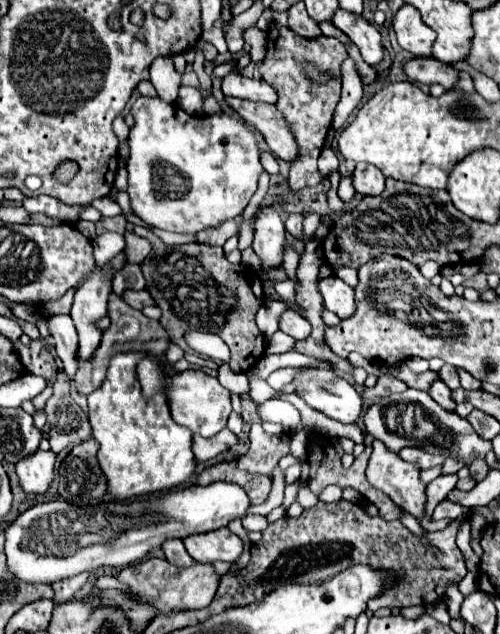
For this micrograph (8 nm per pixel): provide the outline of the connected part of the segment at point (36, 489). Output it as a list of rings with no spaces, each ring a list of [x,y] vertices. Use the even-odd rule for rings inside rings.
[[[36,451],[36,455],[22,459],[16,465],[16,473],[20,477],[20,487],[32,495],[44,495],[54,479],[54,461],[56,455],[52,451]]]

